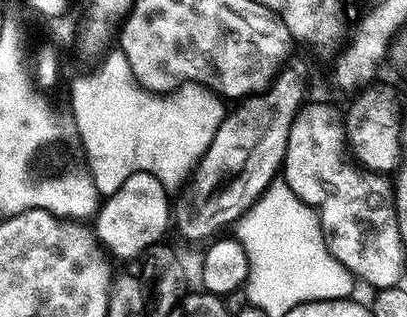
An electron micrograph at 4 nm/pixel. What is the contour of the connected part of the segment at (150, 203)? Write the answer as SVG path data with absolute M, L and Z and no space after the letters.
M137 172L128 177L116 194L101 201L98 221L93 221L92 227L102 247L115 257L134 256L138 251L139 255L143 250L154 247L163 239L166 226L169 227L172 222L172 200L166 196L169 196L168 189L152 174Z

